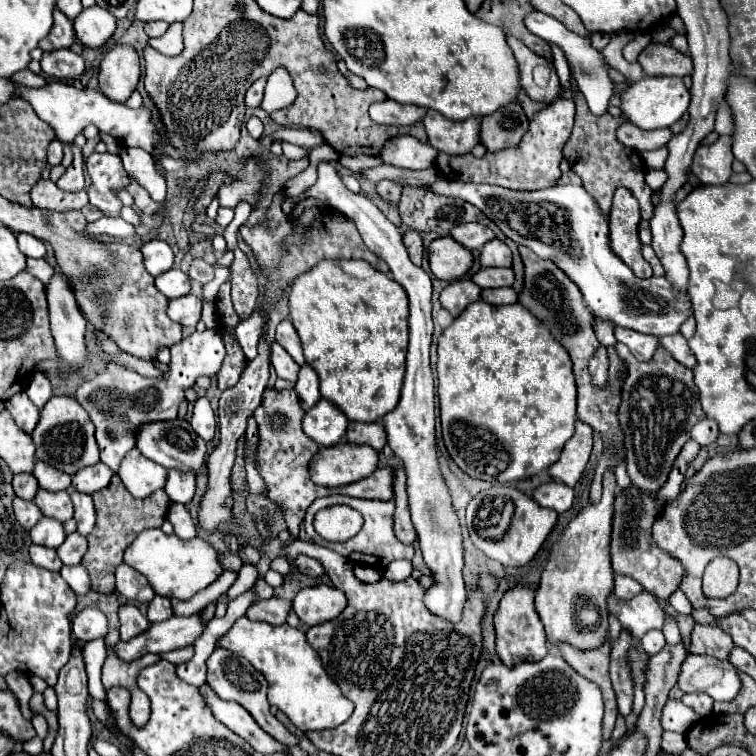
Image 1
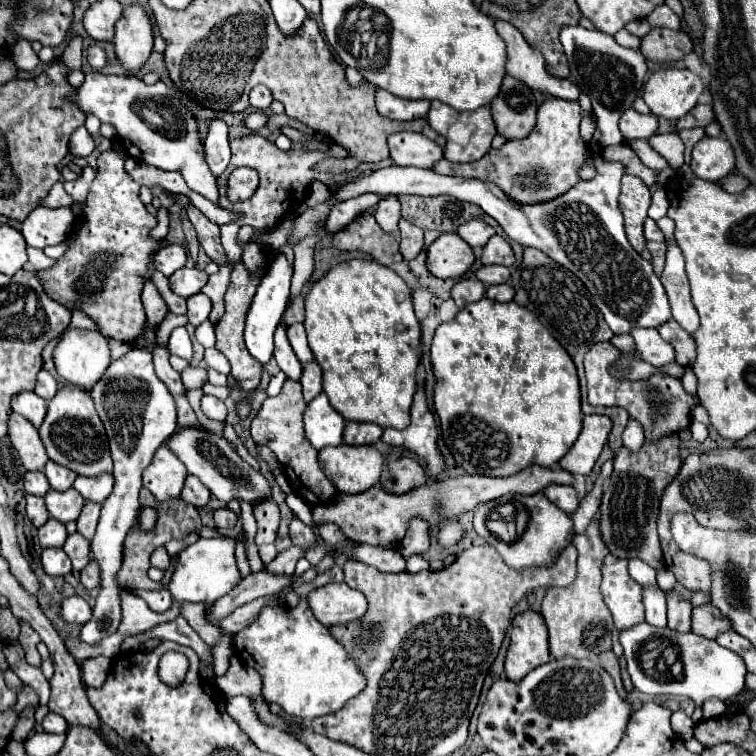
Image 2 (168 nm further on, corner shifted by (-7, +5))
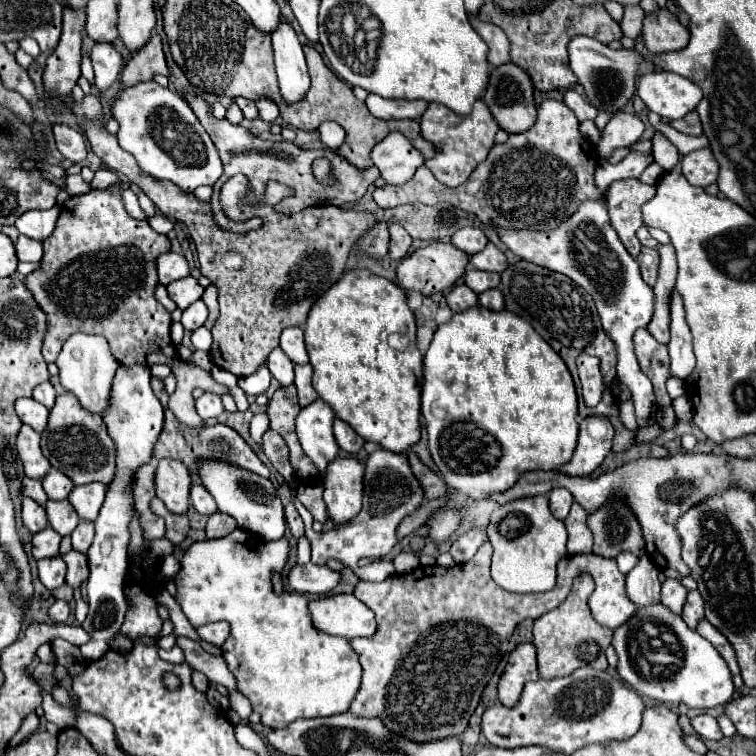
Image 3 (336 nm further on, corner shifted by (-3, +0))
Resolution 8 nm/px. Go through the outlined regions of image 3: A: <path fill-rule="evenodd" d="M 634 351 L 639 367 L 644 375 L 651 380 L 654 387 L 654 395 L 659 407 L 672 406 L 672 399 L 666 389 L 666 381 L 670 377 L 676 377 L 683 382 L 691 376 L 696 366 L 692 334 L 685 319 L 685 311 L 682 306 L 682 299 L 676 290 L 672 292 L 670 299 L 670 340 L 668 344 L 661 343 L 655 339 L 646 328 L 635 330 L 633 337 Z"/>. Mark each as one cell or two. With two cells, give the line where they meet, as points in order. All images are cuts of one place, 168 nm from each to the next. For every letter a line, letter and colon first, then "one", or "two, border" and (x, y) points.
A: two, border (668, 344), (668, 371), (671, 376)

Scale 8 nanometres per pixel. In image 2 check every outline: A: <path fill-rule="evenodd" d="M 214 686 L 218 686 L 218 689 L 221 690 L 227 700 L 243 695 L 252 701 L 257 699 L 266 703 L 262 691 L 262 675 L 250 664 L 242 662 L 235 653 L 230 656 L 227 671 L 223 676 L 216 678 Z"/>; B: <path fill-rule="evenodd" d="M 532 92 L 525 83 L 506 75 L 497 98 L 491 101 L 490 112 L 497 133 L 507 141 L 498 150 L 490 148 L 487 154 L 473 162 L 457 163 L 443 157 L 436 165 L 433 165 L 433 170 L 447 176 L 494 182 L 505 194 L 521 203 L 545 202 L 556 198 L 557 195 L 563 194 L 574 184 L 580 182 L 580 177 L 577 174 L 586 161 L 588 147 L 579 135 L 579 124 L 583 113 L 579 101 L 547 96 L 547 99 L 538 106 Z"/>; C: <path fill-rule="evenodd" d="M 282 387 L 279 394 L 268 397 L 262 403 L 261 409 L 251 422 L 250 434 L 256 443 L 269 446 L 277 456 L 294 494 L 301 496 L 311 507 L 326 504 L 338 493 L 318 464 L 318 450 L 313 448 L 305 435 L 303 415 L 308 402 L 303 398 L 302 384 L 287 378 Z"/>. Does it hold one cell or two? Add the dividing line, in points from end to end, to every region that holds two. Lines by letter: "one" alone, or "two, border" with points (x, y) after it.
A: one
B: two, border (538, 106), (534, 125), (528, 134), (520, 138), (507, 140)
C: one

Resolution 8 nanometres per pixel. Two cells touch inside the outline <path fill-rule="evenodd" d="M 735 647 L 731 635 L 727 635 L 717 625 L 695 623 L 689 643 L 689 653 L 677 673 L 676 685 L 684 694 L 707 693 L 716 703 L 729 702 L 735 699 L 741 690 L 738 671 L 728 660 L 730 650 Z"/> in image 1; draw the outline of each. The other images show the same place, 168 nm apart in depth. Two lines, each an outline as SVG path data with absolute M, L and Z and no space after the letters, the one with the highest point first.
M695 623L691 633L690 653L711 655L715 659L728 660L730 650L735 647L731 635L717 625Z
M689 652L677 673L676 685L684 694L707 693L716 703L729 702L741 690L738 673L730 660Z

